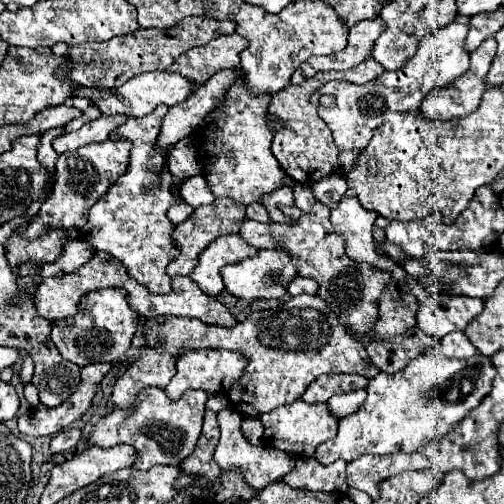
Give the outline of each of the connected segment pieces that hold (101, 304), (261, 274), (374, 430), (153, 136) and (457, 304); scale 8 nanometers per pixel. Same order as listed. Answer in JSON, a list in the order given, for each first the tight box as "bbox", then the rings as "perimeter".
[{"bbox":[52,289,140,367],"perimeter":[[[100,289],[90,291],[80,299],[80,307],[72,319],[62,319],[52,323],[52,341],[60,355],[80,367],[90,363],[114,363],[130,349],[132,337],[136,333],[140,315],[128,307],[128,291],[124,289]]]},{"bbox":[220,249,298,299],"perimeter":[[[262,249],[250,259],[222,267],[220,273],[222,273],[226,289],[240,299],[262,299],[262,297],[278,299],[286,293],[286,287],[298,275],[296,265],[292,263],[292,257],[284,251],[274,251],[274,249]]]},{"bbox":[316,349,496,465],"perimeter":[[[436,349],[416,357],[406,369],[402,369],[398,373],[392,373],[392,375],[378,373],[374,379],[370,379],[370,385],[366,389],[368,399],[364,401],[364,405],[356,413],[346,415],[338,421],[336,437],[324,441],[318,447],[316,459],[322,465],[330,465],[336,459],[344,459],[350,463],[364,453],[380,453],[382,455],[382,453],[396,453],[396,451],[404,451],[404,453],[422,451],[426,447],[426,443],[448,435],[448,431],[456,429],[456,423],[460,423],[464,417],[468,417],[468,413],[482,401],[482,397],[486,397],[490,393],[490,383],[492,383],[494,375],[496,375],[496,371],[490,365],[488,357],[484,357],[480,353],[476,353],[470,359],[448,359],[448,357],[440,355]]]},{"bbox":[80,105,180,293],"perimeter":[[[160,105],[146,117],[130,117],[110,135],[110,139],[132,141],[134,147],[130,153],[130,165],[108,193],[92,205],[88,223],[80,233],[80,237],[98,251],[106,251],[120,259],[128,273],[152,293],[168,293],[172,289],[172,279],[166,275],[166,267],[172,259],[176,259],[176,255],[180,255],[180,247],[176,247],[172,239],[172,231],[176,227],[166,215],[168,207],[180,201],[180,193],[174,191],[180,183],[172,183],[172,173],[168,171],[168,155],[172,149],[160,149],[156,145],[164,115],[166,105]]]},{"bbox":[406,277,484,339],"perimeter":[[[406,277],[406,283],[412,295],[418,299],[416,321],[422,331],[432,335],[434,339],[442,339],[444,335],[466,329],[468,323],[480,315],[484,309],[484,301],[478,297],[466,295],[430,295],[414,277]]]}]

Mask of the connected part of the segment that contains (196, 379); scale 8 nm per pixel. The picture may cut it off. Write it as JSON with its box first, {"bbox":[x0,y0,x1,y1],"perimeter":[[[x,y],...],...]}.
{"bbox":[164,349,248,399],"perimeter":[[[228,349],[186,351],[184,355],[180,355],[180,359],[176,363],[178,373],[172,377],[172,381],[168,383],[168,387],[164,391],[170,399],[180,399],[182,393],[188,389],[204,389],[210,393],[228,391],[228,387],[232,387],[232,383],[236,383],[236,379],[240,379],[246,365],[248,365],[248,359],[244,359],[244,355],[240,355],[240,351],[228,351]]]}

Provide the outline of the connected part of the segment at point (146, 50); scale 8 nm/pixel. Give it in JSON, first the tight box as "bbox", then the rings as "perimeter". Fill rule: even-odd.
{"bbox":[68,17,234,89],"perimeter":[[[188,17],[188,19],[182,19],[176,27],[166,31],[138,29],[132,35],[118,35],[116,39],[110,39],[104,43],[74,45],[68,55],[68,59],[74,65],[70,79],[84,87],[96,87],[96,89],[120,87],[134,75],[148,73],[148,71],[166,71],[174,63],[174,59],[182,55],[184,51],[196,45],[204,45],[232,31],[234,31],[234,23],[222,23],[222,21],[214,21],[206,17]]]}

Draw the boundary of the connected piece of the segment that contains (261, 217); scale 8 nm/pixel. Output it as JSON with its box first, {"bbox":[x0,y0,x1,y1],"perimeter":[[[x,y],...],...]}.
{"bbox":[246,203,270,223],"perimeter":[[[252,203],[246,207],[246,217],[248,219],[256,219],[256,221],[264,221],[264,223],[270,221],[266,209],[259,203]]]}

